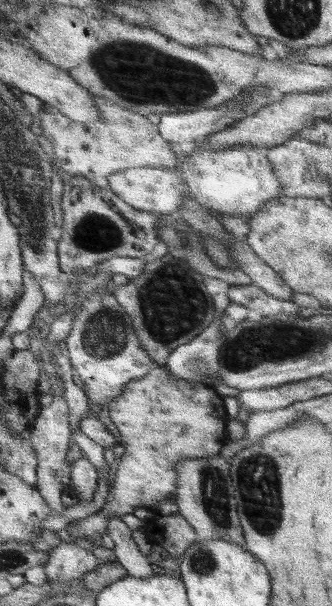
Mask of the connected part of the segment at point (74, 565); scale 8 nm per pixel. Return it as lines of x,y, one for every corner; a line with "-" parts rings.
61,542
53,549
45,570
49,582
66,582
80,579
102,564
102,559
93,550
84,549
76,543

